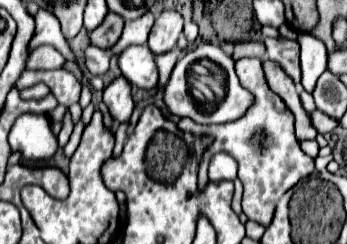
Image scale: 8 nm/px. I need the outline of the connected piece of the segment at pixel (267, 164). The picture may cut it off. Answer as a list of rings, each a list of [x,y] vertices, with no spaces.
[[[240,58],[236,61],[236,72],[240,84],[254,96],[254,104],[248,108],[244,116],[228,124],[210,124],[210,126],[192,122],[190,118],[182,118],[178,122],[178,128],[182,132],[196,132],[214,138],[212,146],[208,148],[208,152],[204,152],[204,158],[200,162],[199,190],[203,190],[209,183],[208,167],[212,156],[218,152],[230,154],[238,162],[238,174],[244,184],[244,198],[242,198],[244,214],[248,216],[248,220],[268,226],[272,222],[276,202],[282,198],[286,190],[290,190],[302,178],[314,172],[314,160],[300,148],[300,142],[294,134],[292,112],[288,110],[284,100],[268,88],[262,72],[262,61],[258,58]]]

